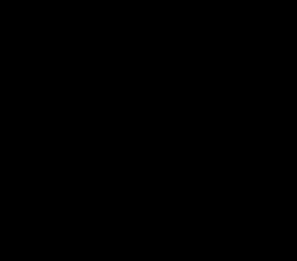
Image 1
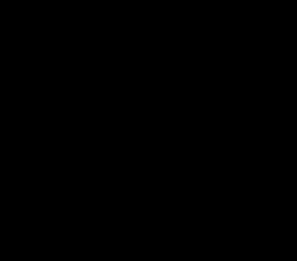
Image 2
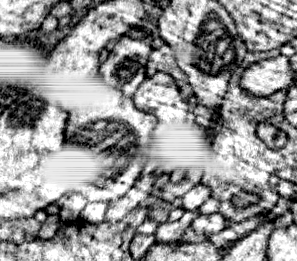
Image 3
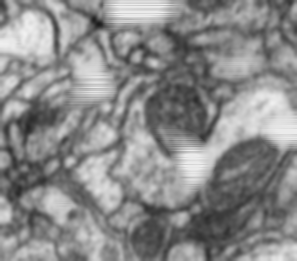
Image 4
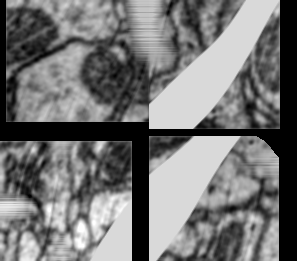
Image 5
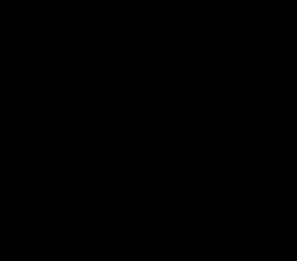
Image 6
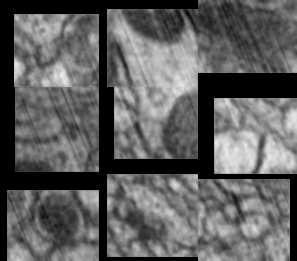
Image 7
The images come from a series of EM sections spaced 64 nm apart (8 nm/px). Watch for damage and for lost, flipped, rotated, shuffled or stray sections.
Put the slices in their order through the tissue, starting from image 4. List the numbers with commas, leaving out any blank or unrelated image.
4, 7, 5, 3

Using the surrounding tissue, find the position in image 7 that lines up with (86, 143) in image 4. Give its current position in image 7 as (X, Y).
(192, 202)

